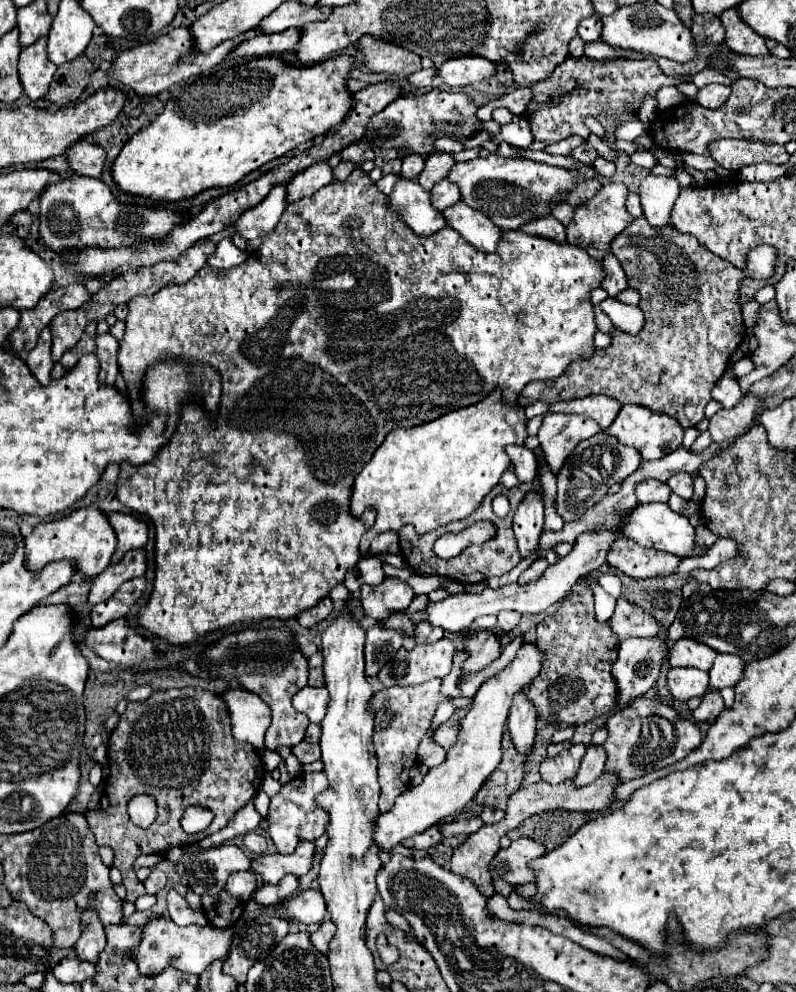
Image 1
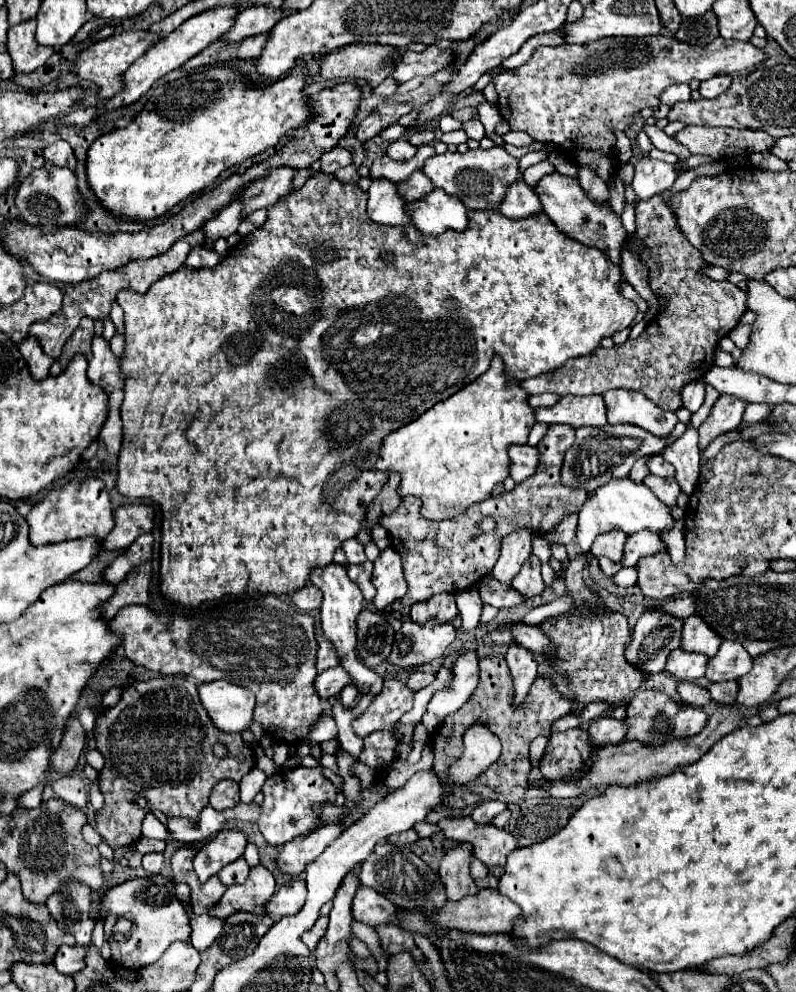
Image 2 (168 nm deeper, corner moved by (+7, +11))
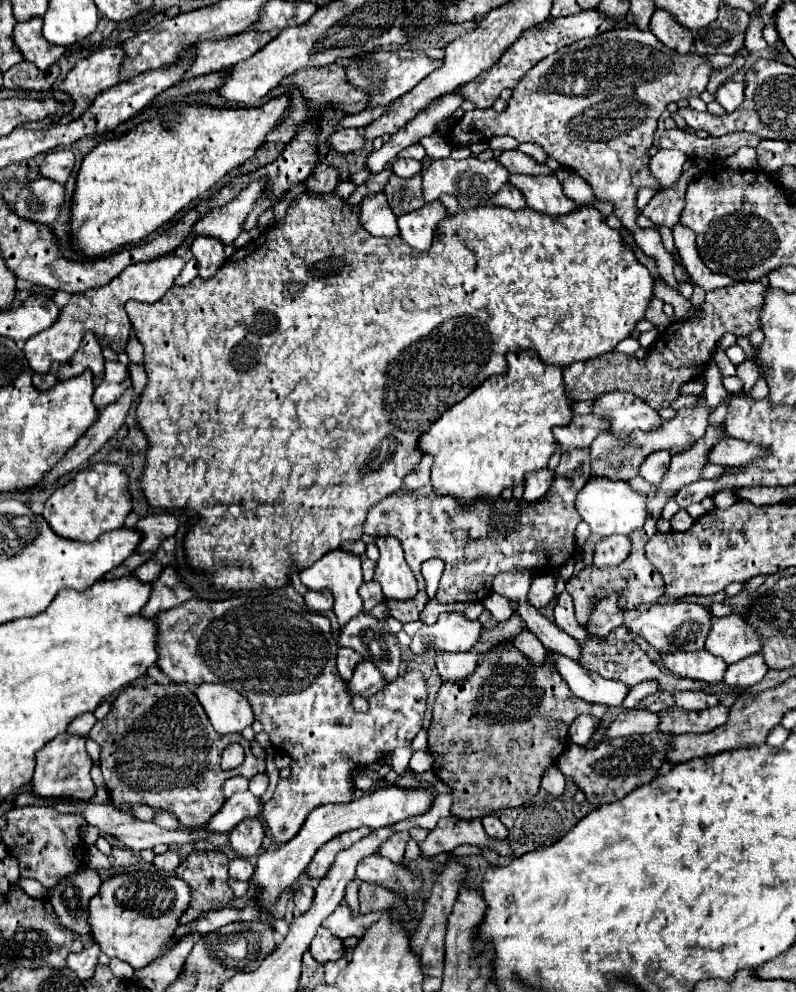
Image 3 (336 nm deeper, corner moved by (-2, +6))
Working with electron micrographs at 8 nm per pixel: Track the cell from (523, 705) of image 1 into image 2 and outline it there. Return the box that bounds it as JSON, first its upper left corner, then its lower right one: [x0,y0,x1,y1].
[506,643,536,703]

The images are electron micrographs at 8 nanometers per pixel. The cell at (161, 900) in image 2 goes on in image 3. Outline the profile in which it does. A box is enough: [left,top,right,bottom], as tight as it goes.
[89,872,191,970]

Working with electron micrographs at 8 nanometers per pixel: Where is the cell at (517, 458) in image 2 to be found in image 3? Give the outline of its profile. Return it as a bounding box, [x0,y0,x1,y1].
[523,468,555,502]

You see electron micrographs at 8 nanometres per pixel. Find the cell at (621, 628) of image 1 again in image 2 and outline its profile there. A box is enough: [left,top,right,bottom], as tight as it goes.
[658,595,696,619]

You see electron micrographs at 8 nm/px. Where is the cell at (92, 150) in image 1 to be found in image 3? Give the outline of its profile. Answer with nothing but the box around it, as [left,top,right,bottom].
[41,150,75,184]

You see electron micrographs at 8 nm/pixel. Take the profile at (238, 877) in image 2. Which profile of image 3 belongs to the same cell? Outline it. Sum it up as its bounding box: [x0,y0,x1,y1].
[229,858,255,880]

